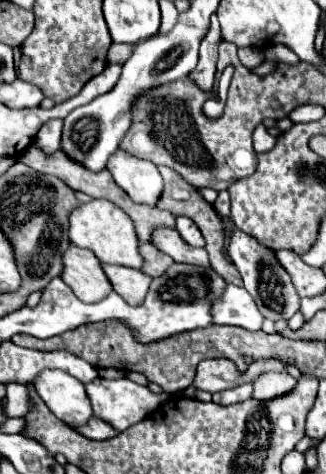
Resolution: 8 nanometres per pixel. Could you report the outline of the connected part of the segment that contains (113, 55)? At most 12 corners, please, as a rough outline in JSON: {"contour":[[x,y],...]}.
{"contour":[[113,43],[109,49],[109,63],[125,65],[133,47]]}

